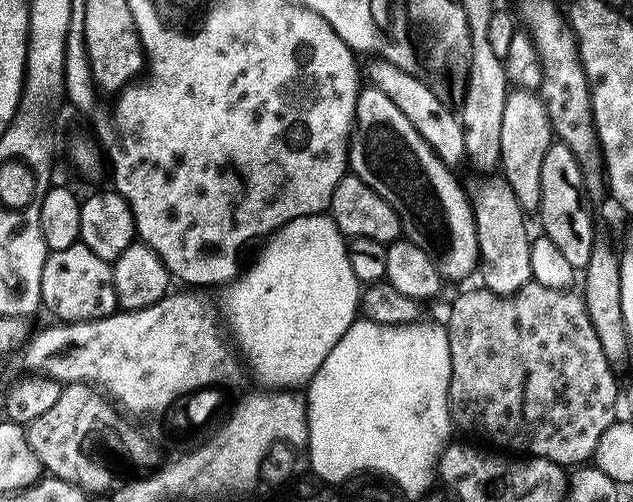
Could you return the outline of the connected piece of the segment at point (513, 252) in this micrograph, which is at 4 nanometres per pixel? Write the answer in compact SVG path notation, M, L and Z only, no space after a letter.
M503 180L492 182L480 190L480 195L474 198L474 213L476 215L476 235L480 260L478 274L484 277L483 285L491 288L496 294L513 294L518 292L527 282L533 281L530 268L530 248L532 238L528 234L528 226L524 223L526 211L520 207L520 202L514 192Z

